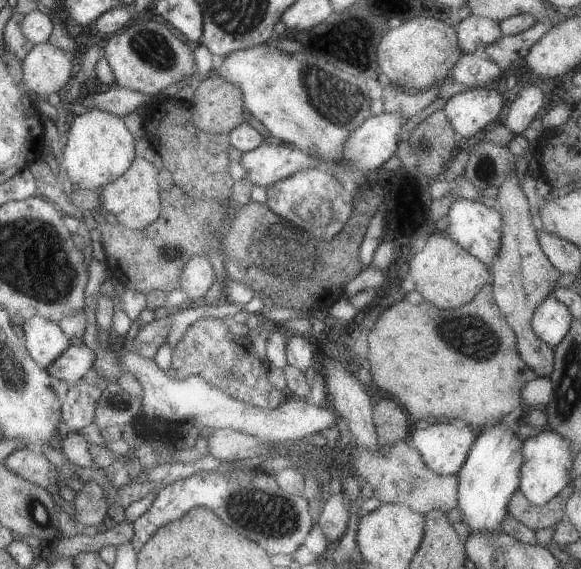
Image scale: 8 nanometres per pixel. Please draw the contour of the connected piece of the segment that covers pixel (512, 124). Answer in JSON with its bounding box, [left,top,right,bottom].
[503,85,544,136]

